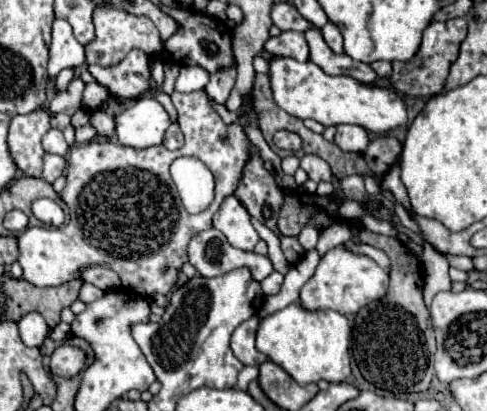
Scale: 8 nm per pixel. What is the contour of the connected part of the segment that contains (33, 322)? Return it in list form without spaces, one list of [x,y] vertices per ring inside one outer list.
[[[33,311],[33,313],[27,313],[19,321],[19,333],[21,333],[21,341],[27,347],[41,347],[45,337],[49,335],[49,327],[47,327],[45,319]]]

